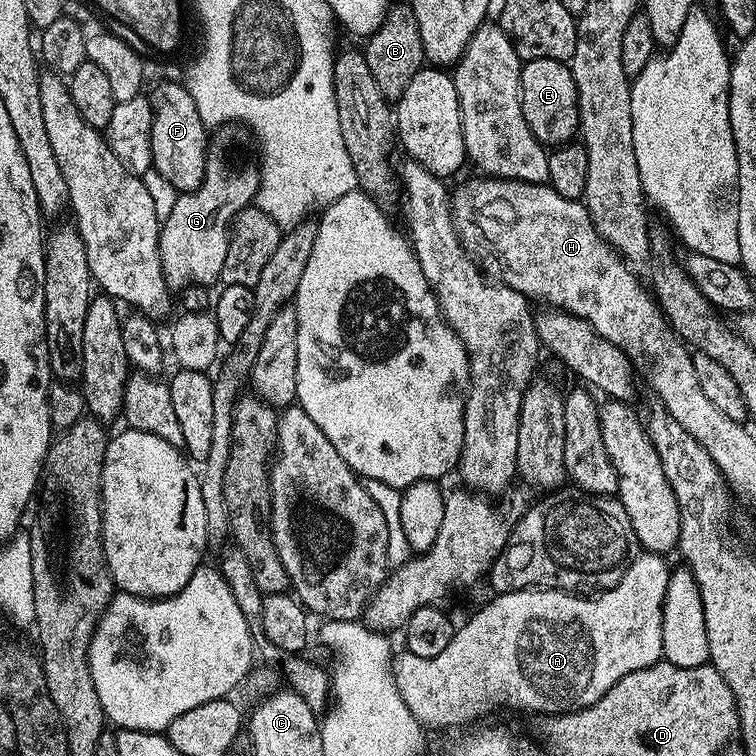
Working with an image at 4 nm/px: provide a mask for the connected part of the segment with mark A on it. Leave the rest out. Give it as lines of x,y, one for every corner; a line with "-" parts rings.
644,552
636,557
626,570
624,576
619,577
616,587
606,588
595,593
593,600
587,600
576,592
561,592
558,588
527,588
526,590
514,590
513,592
501,592
493,595
489,604
484,604
464,625
457,627
450,638
450,646
442,650
442,654
434,654
434,658
418,658
418,654
410,654
407,650
401,651
392,661
392,677
398,686
398,694
402,694
402,702
414,714
414,718
422,726
432,728
452,728
455,724
464,724
478,716
496,708
499,704
509,704
512,708
525,708
528,712
540,712
539,714
559,714
562,712
577,712
602,698
618,678
626,678
634,670
642,670
646,666
654,666
661,663
663,657
662,624
663,602
667,592
670,565
663,555
654,552

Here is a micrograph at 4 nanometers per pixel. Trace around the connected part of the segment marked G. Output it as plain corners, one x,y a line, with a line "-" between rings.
218,124
208,133
206,170
202,182
192,192
179,193
172,213
160,225
160,261
165,277
173,289
179,290
189,282
205,286
215,285
222,274
222,261
226,258
228,233
232,219
255,201
260,185
260,158
254,147
251,128
245,124

